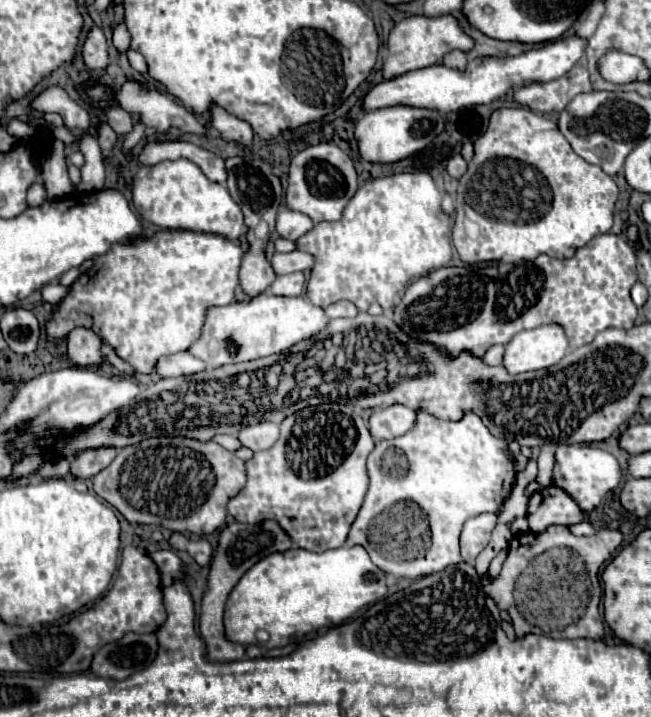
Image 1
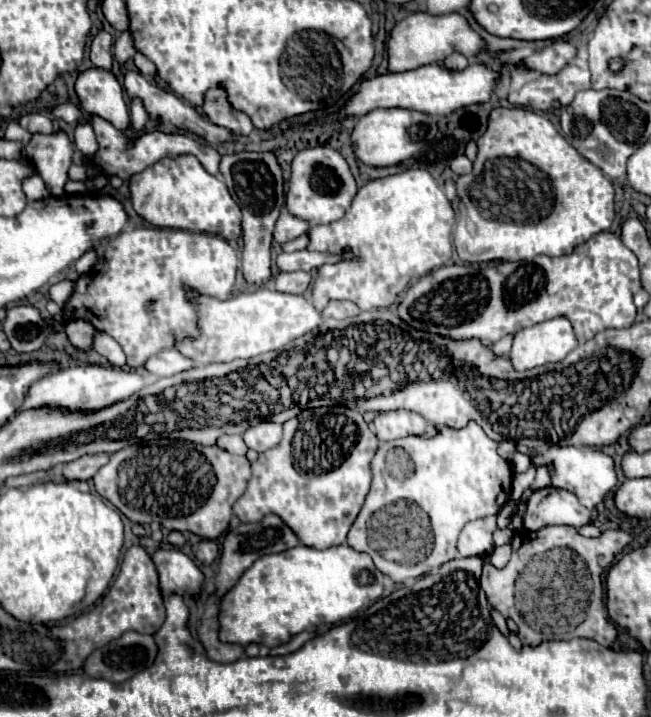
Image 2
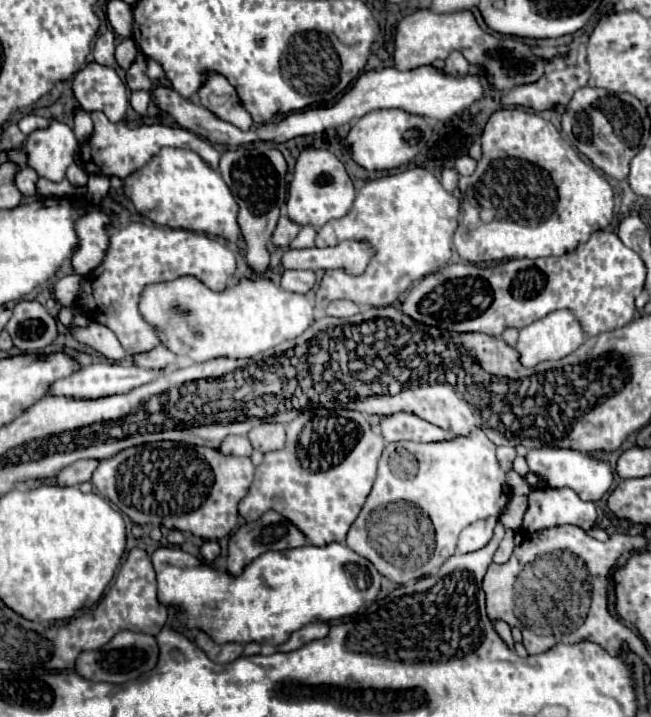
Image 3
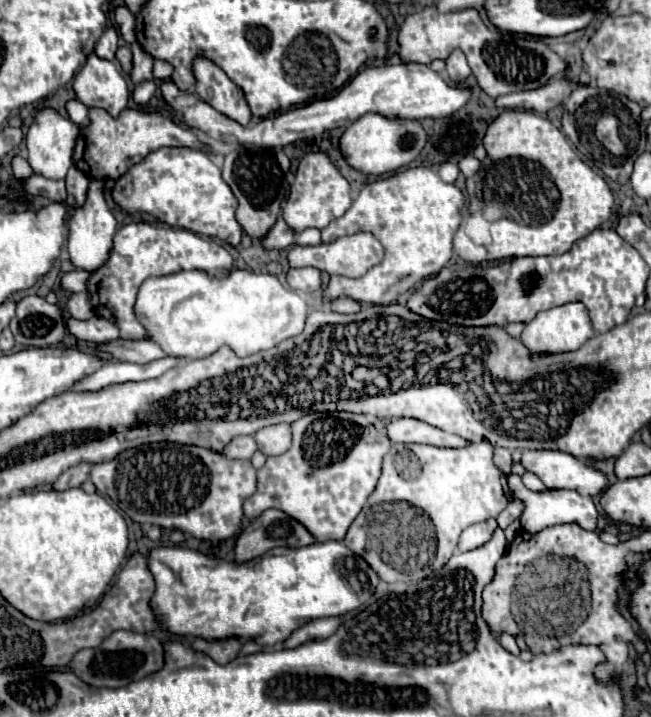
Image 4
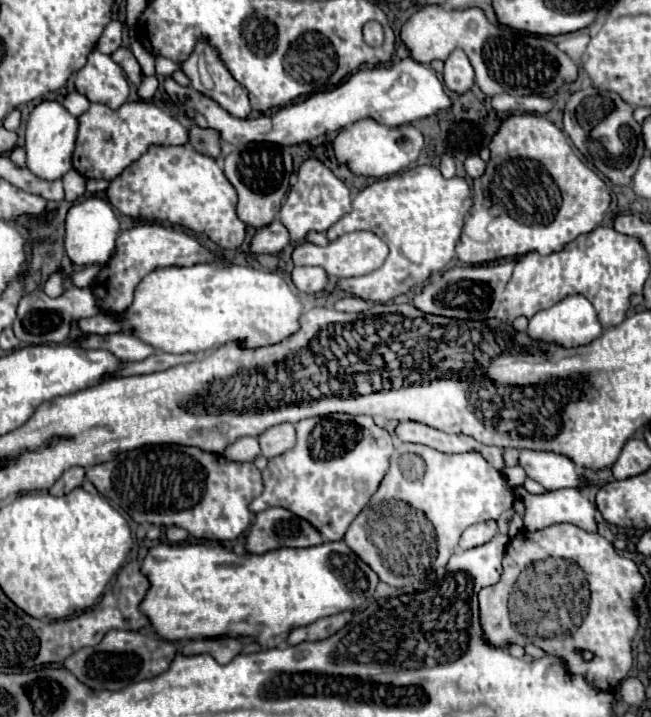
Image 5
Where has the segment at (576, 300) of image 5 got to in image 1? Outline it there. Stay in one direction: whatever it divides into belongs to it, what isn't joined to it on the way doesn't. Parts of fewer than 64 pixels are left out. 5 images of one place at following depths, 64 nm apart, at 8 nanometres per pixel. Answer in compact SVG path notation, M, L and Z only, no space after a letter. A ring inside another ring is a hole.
M538 326L516 334L504 350L502 366L508 374L544 370L558 364L568 352L568 340L560 326Z

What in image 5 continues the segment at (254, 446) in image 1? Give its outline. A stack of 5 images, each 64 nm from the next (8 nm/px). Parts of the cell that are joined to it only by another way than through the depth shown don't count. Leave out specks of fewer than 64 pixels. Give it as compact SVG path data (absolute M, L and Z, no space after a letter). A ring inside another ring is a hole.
M276 424L268 430L264 430L258 436L260 442L260 450L262 456L266 458L274 458L284 454L286 450L290 450L296 442L296 432L294 432L294 424Z

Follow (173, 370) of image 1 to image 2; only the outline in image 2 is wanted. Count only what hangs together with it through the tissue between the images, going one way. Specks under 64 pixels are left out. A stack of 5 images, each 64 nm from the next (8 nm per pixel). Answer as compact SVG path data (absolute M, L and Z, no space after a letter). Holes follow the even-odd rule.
M162 350L160 354L156 354L156 358L150 358L148 366L144 366L144 368L148 372L152 372L154 376L174 376L174 374L180 374L194 366L196 366L196 362L182 356L178 350Z

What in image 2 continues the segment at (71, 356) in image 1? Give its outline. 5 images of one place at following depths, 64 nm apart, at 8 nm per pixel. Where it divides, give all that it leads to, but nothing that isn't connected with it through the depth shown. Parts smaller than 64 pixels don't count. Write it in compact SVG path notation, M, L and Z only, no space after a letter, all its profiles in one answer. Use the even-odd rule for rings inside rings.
M76 320L76 322L68 322L66 328L64 328L70 344L82 352L88 352L92 350L94 346L94 336L96 336L96 330L92 328L90 322L86 320Z

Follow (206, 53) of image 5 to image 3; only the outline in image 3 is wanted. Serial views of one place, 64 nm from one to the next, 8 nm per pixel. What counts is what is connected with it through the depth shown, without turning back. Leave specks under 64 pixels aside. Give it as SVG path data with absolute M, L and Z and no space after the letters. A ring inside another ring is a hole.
M220 74L208 76L206 84L198 92L200 104L210 110L214 116L218 116L224 122L234 124L240 130L250 130L252 128L252 118L240 104L234 88L228 84L228 80Z

